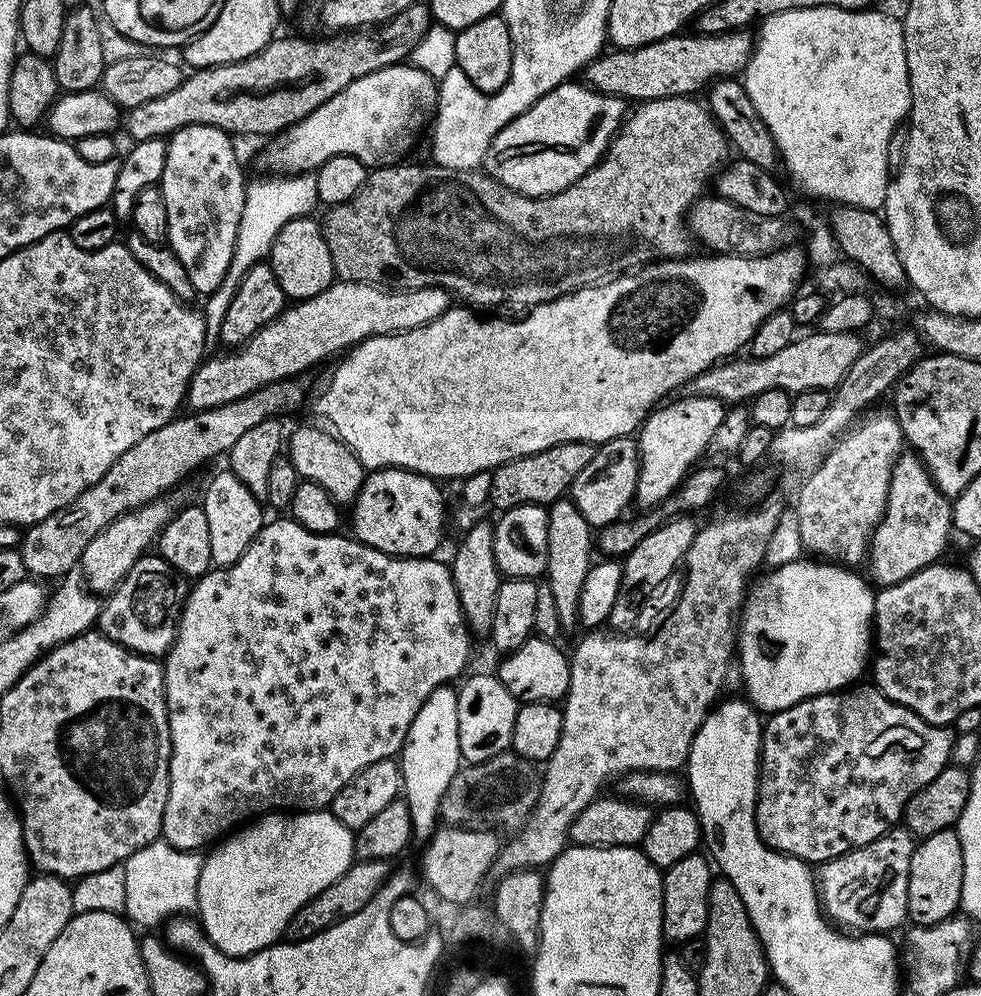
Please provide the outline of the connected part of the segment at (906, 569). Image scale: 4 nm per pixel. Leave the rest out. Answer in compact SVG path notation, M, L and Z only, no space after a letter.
M908 450L897 456L896 465L892 468L890 478L890 490L884 503L884 517L876 523L876 529L872 531L870 547L866 557L867 563L872 563L873 581L881 580L881 585L897 584L906 578L910 578L918 570L929 568L937 563L948 544L948 535L953 535L952 526L952 500L942 495L938 486L928 473L928 467L920 460L915 452Z

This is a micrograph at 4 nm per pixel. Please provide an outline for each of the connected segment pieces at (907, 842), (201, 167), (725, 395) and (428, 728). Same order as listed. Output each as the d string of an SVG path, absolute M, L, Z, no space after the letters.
M894 826L882 838L819 865L818 895L827 919L856 934L892 934L895 928L903 929L908 920L910 858L917 843L907 828Z
M182 126L167 137L166 143L166 170L162 170L158 185L162 190L162 198L166 198L166 215L170 222L166 243L178 262L186 266L186 274L190 274L190 286L194 286L201 297L207 298L220 289L230 270L249 181L244 180L244 168L232 145L233 137L214 126Z
M812 331L809 336L801 335L793 340L790 346L786 346L786 350L770 354L770 358L761 360L732 358L727 362L721 362L691 381L691 391L697 396L717 396L719 400L725 402L748 402L758 394L775 388L789 394L819 388L835 389L836 385L842 382L846 370L854 366L854 362L861 354L862 345L859 340L861 337L854 332L834 334Z
M444 685L426 698L410 724L398 754L398 763L403 774L402 796L410 810L412 835L417 841L427 841L439 825L441 800L462 764L458 746L458 700L455 687Z

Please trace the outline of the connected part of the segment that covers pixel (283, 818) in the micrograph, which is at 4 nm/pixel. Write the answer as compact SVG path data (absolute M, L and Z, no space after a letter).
M277 810L257 816L225 835L203 857L197 890L198 923L220 952L237 958L252 956L277 943L287 933L290 918L314 894L326 890L330 882L338 882L353 862L353 829L342 826L331 811L289 814Z

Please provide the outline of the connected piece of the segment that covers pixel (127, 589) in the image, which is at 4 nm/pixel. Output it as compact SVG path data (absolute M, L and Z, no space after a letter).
M145 554L138 562L134 562L130 574L126 574L123 582L109 594L108 601L100 611L98 630L106 638L118 642L131 652L163 658L176 641L180 611L184 608L189 587L189 581L178 570L174 570L170 562L166 562L158 554Z

